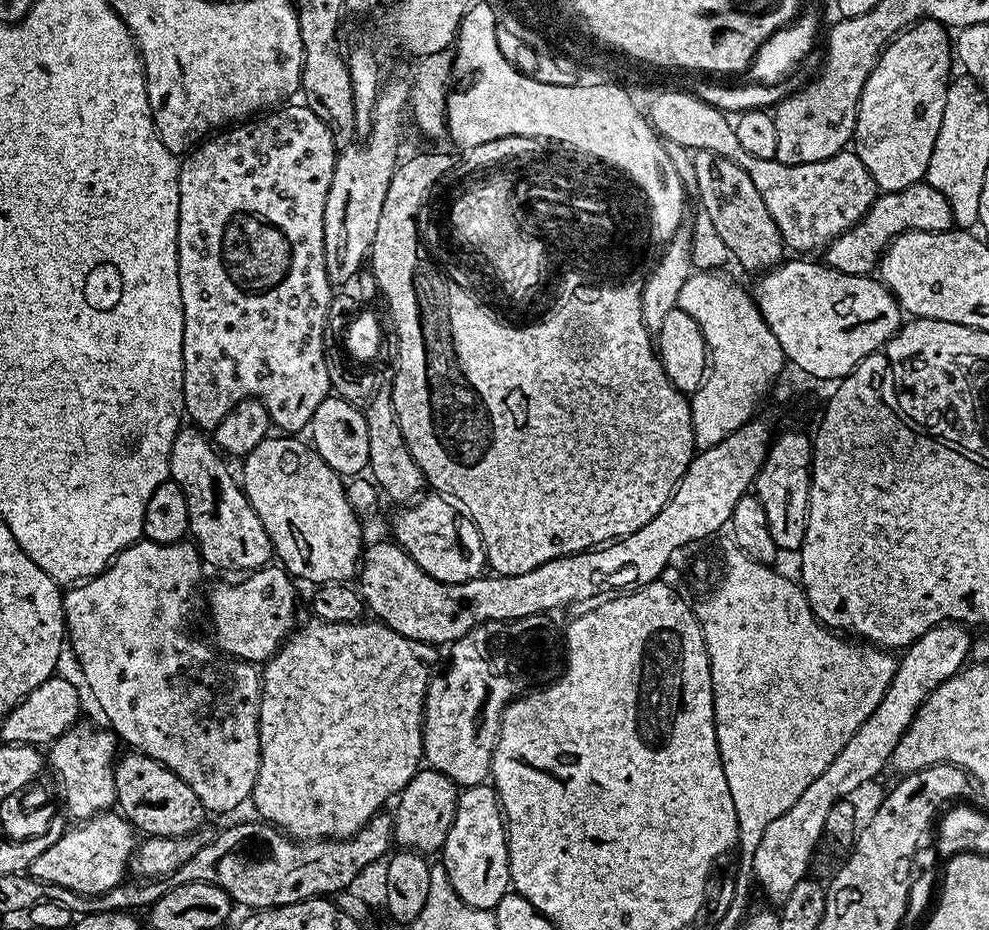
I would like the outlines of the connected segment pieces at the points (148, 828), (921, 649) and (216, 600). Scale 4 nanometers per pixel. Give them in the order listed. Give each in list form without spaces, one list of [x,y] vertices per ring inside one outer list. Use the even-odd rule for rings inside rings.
[[[135,750],[125,753],[116,762],[116,804],[124,819],[145,837],[187,836],[189,832],[197,831],[206,817],[206,809],[198,794],[194,794],[178,774],[157,760]]]
[[[945,622],[926,630],[922,638],[915,640],[908,648],[903,649],[896,665],[896,673],[883,695],[882,702],[854,730],[850,742],[838,750],[834,762],[798,794],[798,802],[786,810],[786,814],[778,814],[770,826],[762,834],[762,842],[758,842],[758,850],[750,857],[752,872],[764,891],[769,905],[779,906],[790,898],[790,893],[798,882],[809,875],[808,867],[812,864],[812,855],[816,847],[821,847],[826,818],[830,806],[834,802],[849,799],[863,784],[868,784],[884,768],[891,763],[898,742],[908,732],[914,717],[924,705],[930,693],[942,686],[942,682],[956,675],[969,663],[973,633],[963,624]],[[970,632],[970,633],[968,633]]]
[[[265,566],[247,573],[237,584],[216,584],[207,589],[206,604],[212,615],[212,636],[215,647],[225,656],[263,665],[276,655],[281,644],[297,627],[296,588],[293,577],[283,567]]]

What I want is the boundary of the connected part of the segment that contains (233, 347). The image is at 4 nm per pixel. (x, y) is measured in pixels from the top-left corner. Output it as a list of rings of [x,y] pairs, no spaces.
[[[296,102],[285,103],[259,118],[237,123],[235,126],[205,139],[203,143],[193,147],[192,151],[180,160],[178,286],[182,294],[182,310],[184,311],[184,337],[182,338],[184,386],[185,389],[191,390],[184,397],[184,410],[187,419],[194,422],[195,427],[201,430],[216,429],[221,418],[230,414],[230,410],[234,410],[234,406],[238,406],[238,402],[254,399],[261,400],[266,406],[273,425],[281,433],[300,434],[303,428],[305,431],[311,425],[314,412],[330,395],[324,345],[326,343],[327,311],[334,295],[334,285],[328,280],[324,271],[323,214],[326,209],[328,184],[334,177],[338,151],[326,122],[308,107],[307,103],[292,103]]]

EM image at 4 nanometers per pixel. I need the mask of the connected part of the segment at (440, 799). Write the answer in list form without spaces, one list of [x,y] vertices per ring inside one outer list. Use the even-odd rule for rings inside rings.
[[[427,766],[421,767],[419,772],[410,778],[410,782],[398,794],[400,805],[394,811],[392,835],[395,843],[401,849],[429,854],[439,853],[446,842],[446,834],[454,822],[456,803],[461,789],[446,774]]]

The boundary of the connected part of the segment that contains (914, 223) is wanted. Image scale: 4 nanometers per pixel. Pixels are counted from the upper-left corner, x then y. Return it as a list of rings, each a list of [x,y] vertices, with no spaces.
[[[927,182],[911,184],[901,192],[877,195],[870,211],[854,227],[847,228],[838,239],[827,245],[822,260],[829,268],[837,268],[840,272],[855,276],[866,276],[879,265],[885,248],[902,233],[946,232],[953,224],[952,207],[946,200],[946,194],[934,190],[934,186]]]

